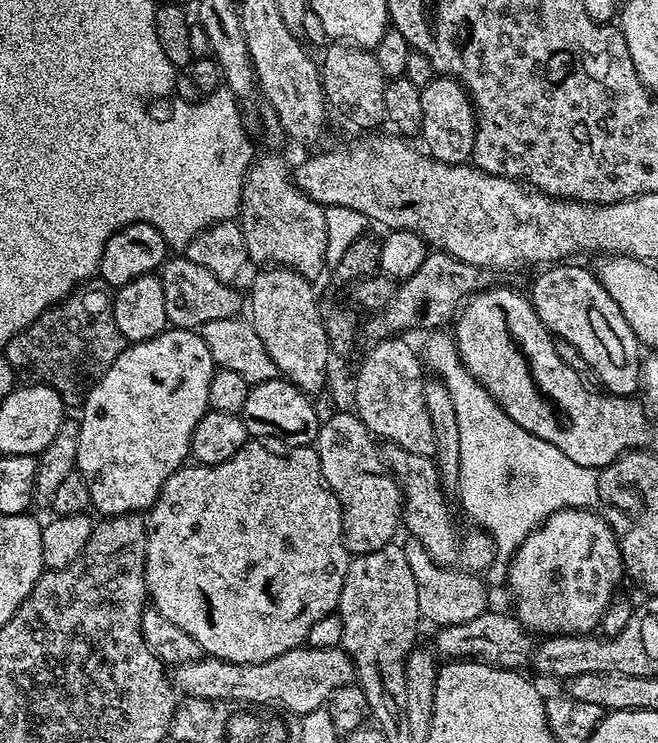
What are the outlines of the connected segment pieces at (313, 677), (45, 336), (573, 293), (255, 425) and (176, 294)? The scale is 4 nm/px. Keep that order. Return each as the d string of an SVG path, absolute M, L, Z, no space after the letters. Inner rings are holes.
M301 646L278 658L257 664L232 664L228 660L201 658L179 665L175 672L175 687L185 697L225 702L241 700L241 705L244 706L279 706L293 714L313 712L325 707L334 690L353 683L356 679L356 666L343 647Z
M84 286L53 304L30 326L26 326L8 343L2 354L10 362L13 373L20 372L33 384L44 384L59 396L83 397L101 380L126 347L112 313L112 296L103 287Z
M560 262L541 271L544 273L533 282L532 292L530 291L532 307L536 309L538 318L548 327L553 337L560 337L576 346L589 366L594 366L594 370L596 366L597 378L605 384L605 389L610 390L611 395L631 397L635 393L632 391L642 384L642 345L636 339L630 322L626 322L622 310L618 310L618 302L614 302L614 298L606 294L599 279L593 273L591 276L586 269L572 263L576 262Z
M283 378L263 380L260 384L251 385L242 413L249 437L267 438L269 441L285 440L288 446L315 445L316 435L320 433L322 416L316 413L312 400L313 397L309 393Z
M169 258L158 275L162 282L162 294L166 294L166 318L174 328L198 330L206 322L214 322L217 318L239 317L240 296L232 289L227 280L214 278L206 266L198 266L198 262L190 262L186 258Z

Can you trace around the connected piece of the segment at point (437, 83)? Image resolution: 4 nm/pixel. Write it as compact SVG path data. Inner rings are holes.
M437 75L426 87L420 90L422 94L422 141L427 155L435 160L441 160L443 164L462 164L471 157L476 141L476 114L472 107L472 99L468 91L451 76Z

